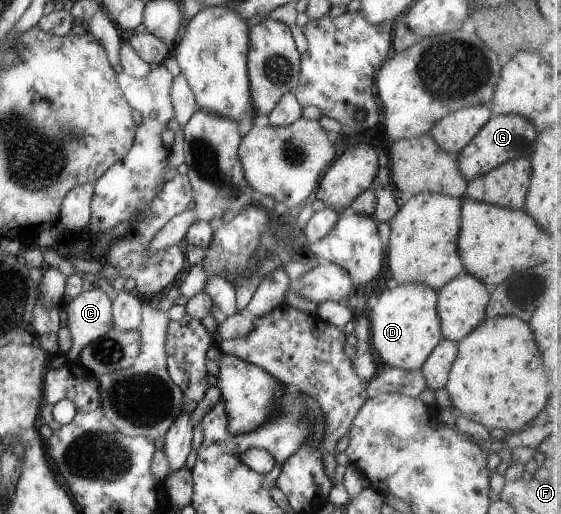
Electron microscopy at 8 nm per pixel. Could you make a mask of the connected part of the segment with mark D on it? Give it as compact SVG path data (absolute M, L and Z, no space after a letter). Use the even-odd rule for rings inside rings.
M424 283L398 284L385 289L375 307L366 309L371 328L372 350L392 367L418 370L443 339L437 311L438 293Z

